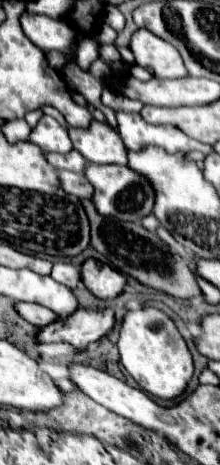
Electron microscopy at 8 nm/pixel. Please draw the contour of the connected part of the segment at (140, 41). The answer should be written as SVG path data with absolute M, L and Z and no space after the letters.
M136 30L130 42L130 48L136 56L136 64L150 70L156 78L184 78L188 70L182 62L180 52L158 38L150 30Z

